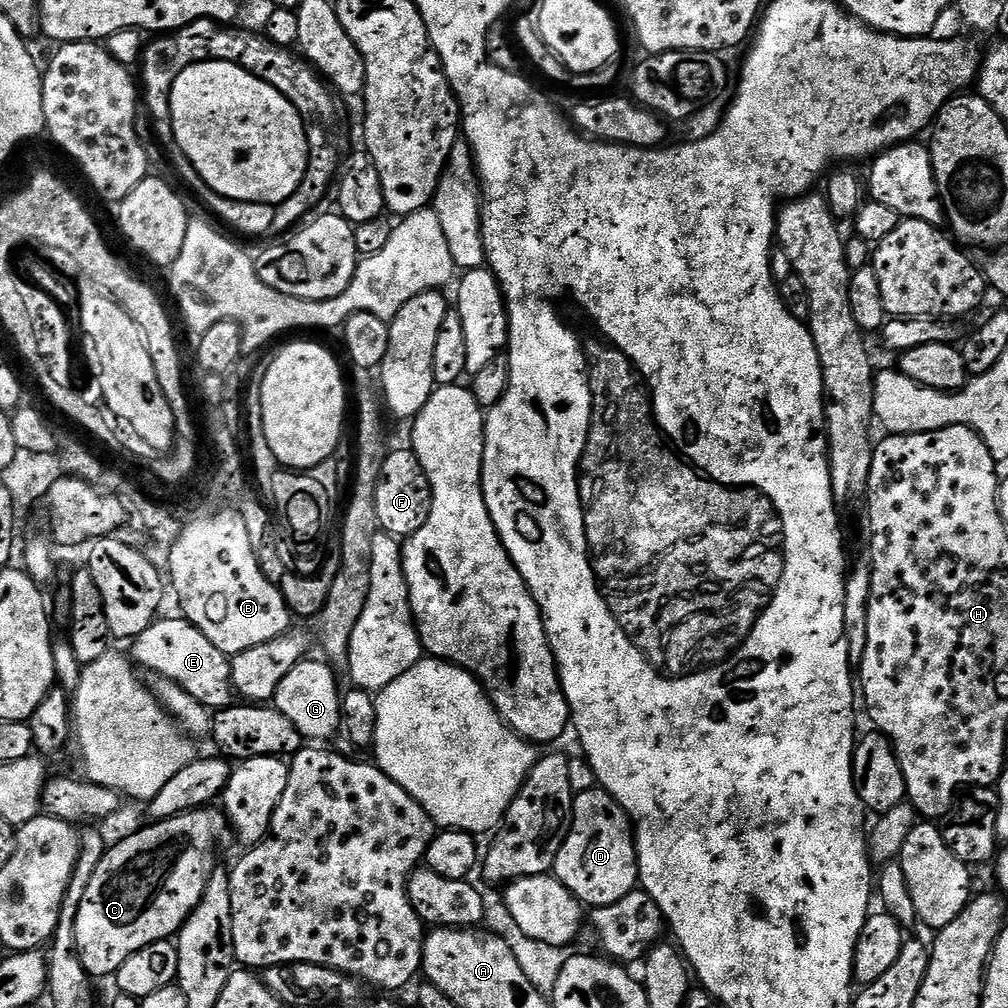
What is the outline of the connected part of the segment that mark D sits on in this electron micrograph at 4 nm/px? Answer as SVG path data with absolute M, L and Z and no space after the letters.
M597 786L575 793L572 825L562 842L562 850L558 850L554 875L589 909L610 906L637 887L640 867L636 861L633 821L629 820L624 807L603 788Z

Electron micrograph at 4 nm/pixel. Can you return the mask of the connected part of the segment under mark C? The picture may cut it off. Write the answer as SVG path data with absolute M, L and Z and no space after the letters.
M216 806L195 808L192 812L149 825L149 828L130 833L125 840L105 851L98 870L94 870L94 878L90 878L90 886L86 886L86 898L82 898L82 906L78 906L76 952L89 977L111 977L120 969L122 962L130 958L130 954L159 940L171 941L179 933L188 915L198 906L212 876L217 863L216 840L230 832L228 817Z

